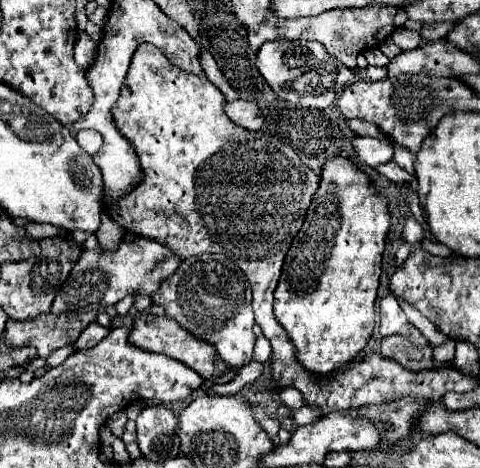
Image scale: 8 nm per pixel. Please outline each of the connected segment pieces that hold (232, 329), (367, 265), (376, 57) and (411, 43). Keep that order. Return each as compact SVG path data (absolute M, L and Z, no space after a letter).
M199 254L185 258L177 272L161 282L161 288L151 296L161 304L167 316L175 318L183 328L205 342L211 342L229 368L241 368L253 358L253 308L251 286L247 276L231 260L217 254Z
M333 156L325 162L323 166L323 172L321 172L321 184L319 184L319 190L313 198L313 204L307 212L307 218L299 230L299 234L295 236L287 256L285 256L285 262L283 262L283 274L279 278L279 286L275 290L275 304L273 304L273 314L275 314L275 320L281 324L281 328L287 332L289 340L295 342L295 348L297 348L297 360L301 366L305 366L305 370L317 374L317 376L327 376L331 374L333 370L339 370L341 366L349 364L351 360L355 360L355 356L367 346L371 334L373 334L373 328L375 328L375 312L373 312L373 304L375 304L375 298L377 298L377 286L379 286L379 276L381 276L381 254L383 254L383 248L385 248L385 234L389 230L389 210L387 210L387 204L385 204L385 198L381 198L375 190L375 186L369 182L369 178L355 168L353 162L345 160L343 156Z
M379 48L367 50L367 52L365 52L365 58L367 58L367 62L369 62L371 66L387 66L387 64L391 62Z
M399 28L393 32L393 42L397 46L401 46L403 50L413 50L421 44L421 34L415 32L415 30L407 30L407 28Z

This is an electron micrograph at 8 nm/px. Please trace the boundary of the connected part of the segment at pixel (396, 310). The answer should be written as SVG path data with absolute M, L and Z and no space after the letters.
M393 294L383 296L381 298L381 326L379 326L381 336L387 338L387 336L393 336L393 334L401 334L401 336L409 338L411 330L415 330L415 328L407 320L405 312L399 308L395 296Z

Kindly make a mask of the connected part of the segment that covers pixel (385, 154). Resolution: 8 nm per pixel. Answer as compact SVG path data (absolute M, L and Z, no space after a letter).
M353 136L351 148L357 160L361 160L367 166L379 166L393 158L393 144L389 144L387 140L371 138L371 136Z

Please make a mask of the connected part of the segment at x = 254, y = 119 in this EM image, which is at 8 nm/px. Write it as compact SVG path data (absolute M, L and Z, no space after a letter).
M247 100L225 102L225 112L237 126L245 130L261 130L265 126L265 116L261 114L255 102L247 102Z

